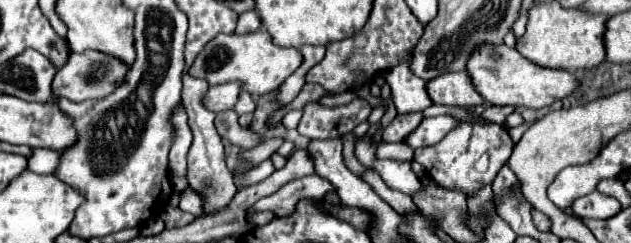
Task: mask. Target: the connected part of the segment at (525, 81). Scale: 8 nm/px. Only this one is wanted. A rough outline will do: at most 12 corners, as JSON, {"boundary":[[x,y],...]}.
{"boundary":[[507,45],[467,63],[491,105],[549,107],[579,87],[575,73],[539,67]]}

